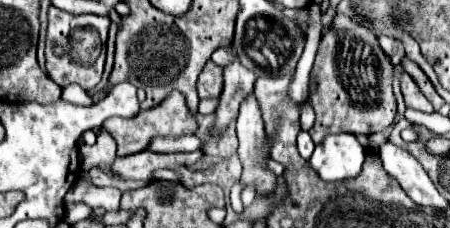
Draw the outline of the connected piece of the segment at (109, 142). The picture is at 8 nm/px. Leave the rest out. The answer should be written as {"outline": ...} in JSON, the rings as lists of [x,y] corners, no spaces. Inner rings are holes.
{"outline":[[[104,127],[100,129],[94,145],[82,145],[80,147],[80,163],[84,169],[90,169],[92,165],[110,167],[110,163],[114,159],[116,159],[116,143]]]}

